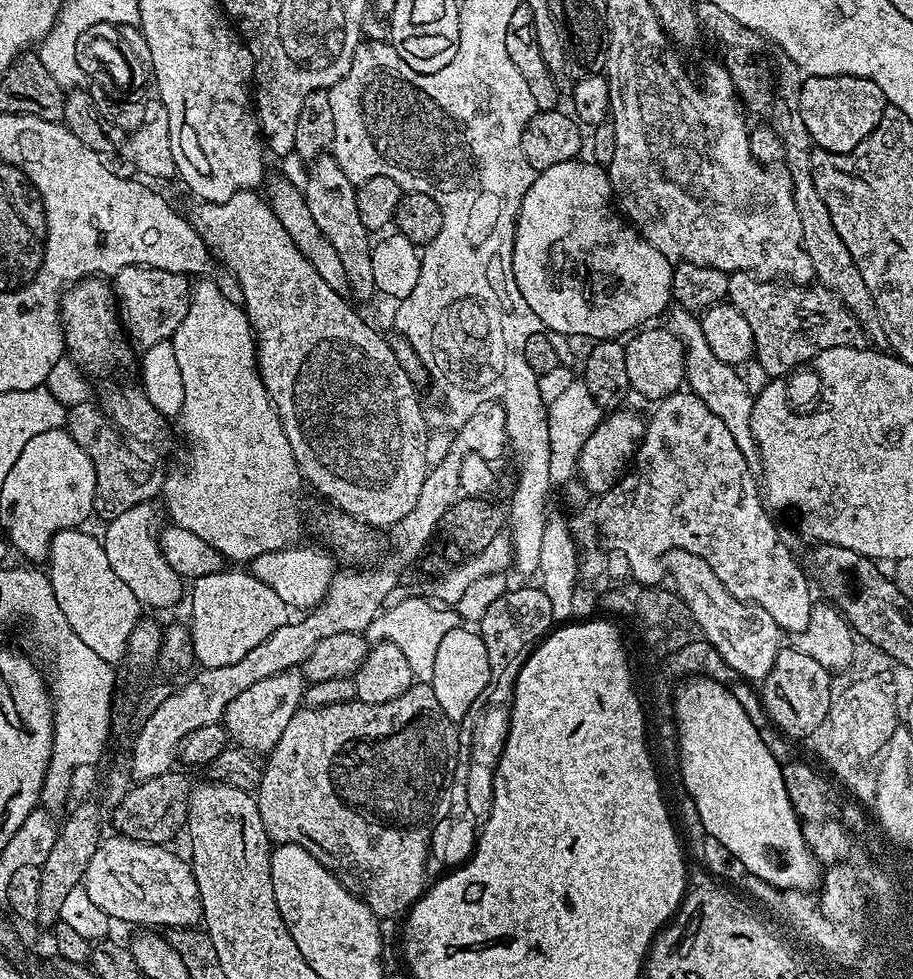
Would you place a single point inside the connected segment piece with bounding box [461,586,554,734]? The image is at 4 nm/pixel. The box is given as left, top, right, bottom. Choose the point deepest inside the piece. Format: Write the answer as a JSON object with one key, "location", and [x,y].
{"location":[513,625]}

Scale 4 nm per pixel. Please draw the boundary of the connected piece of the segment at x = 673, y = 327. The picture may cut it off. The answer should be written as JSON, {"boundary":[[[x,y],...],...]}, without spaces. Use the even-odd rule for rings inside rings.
{"boundary":[[[681,308],[671,309],[666,320],[666,326],[684,345],[687,387],[695,392],[696,397],[702,402],[706,402],[706,406],[710,410],[714,410],[714,414],[718,414],[722,418],[722,422],[726,422],[730,434],[734,434],[734,442],[738,442],[738,448],[742,450],[750,470],[757,478],[762,477],[762,458],[758,454],[758,446],[754,442],[754,434],[752,433],[752,402],[754,396],[751,391],[748,393],[743,378],[738,374],[740,372],[726,362],[719,361],[711,353],[705,335],[702,333],[700,321],[693,313]]]}

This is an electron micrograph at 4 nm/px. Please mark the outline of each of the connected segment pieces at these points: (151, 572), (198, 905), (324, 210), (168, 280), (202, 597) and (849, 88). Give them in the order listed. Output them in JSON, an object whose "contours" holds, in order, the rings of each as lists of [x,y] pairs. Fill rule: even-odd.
{"contours":[[[[152,502],[130,506],[126,514],[118,514],[118,518],[107,521],[102,531],[102,543],[106,558],[110,558],[110,567],[122,582],[126,582],[134,598],[138,598],[145,609],[172,608],[186,596],[185,581],[165,562],[157,533],[152,533],[156,524],[156,506]]],[[[111,834],[112,836],[105,835],[99,846],[94,850],[94,858],[90,858],[90,862],[86,866],[84,871],[84,879],[82,881],[82,887],[87,892],[88,897],[93,900],[98,906],[98,910],[102,910],[107,914],[109,921],[116,922],[121,920],[124,924],[140,924],[136,926],[155,926],[160,930],[171,930],[173,928],[191,928],[201,923],[204,911],[202,910],[202,902],[200,901],[200,895],[198,894],[198,882],[194,878],[192,873],[192,865],[187,859],[184,860],[176,852],[171,852],[171,847],[163,844],[144,844],[142,841],[134,841],[128,839],[128,837],[121,836],[119,834]]],[[[321,154],[307,165],[307,179],[303,181],[302,191],[306,206],[310,206],[310,218],[322,230],[324,237],[338,250],[338,259],[346,269],[346,282],[349,293],[360,300],[368,300],[377,295],[374,282],[373,263],[371,262],[372,248],[370,247],[370,233],[366,226],[362,226],[362,218],[358,214],[356,201],[357,189],[346,178],[342,166],[331,154]]],[[[144,265],[123,267],[122,270],[115,273],[112,285],[127,333],[143,349],[171,339],[177,332],[182,319],[186,318],[192,288],[189,277],[180,272],[145,267]]],[[[221,570],[210,573],[208,576],[193,579],[190,584],[190,600],[192,596],[192,624],[190,623],[190,635],[192,638],[192,655],[195,663],[201,669],[217,668],[218,666],[230,666],[230,662],[238,662],[238,658],[246,658],[258,642],[270,638],[278,626],[289,623],[290,608],[278,598],[278,594],[266,586],[265,582],[251,575],[248,570],[242,572],[228,572]]],[[[810,76],[800,86],[800,113],[802,122],[810,134],[816,148],[824,148],[827,152],[849,152],[858,146],[872,131],[880,125],[886,101],[882,90],[870,82],[870,78],[857,76]]]]}

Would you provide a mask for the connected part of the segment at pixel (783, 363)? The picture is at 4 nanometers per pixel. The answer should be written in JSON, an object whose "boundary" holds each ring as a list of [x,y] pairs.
{"boundary":[[[733,272],[728,277],[728,298],[727,303],[734,305],[738,310],[738,314],[742,314],[742,318],[746,318],[746,323],[750,325],[750,334],[754,334],[754,360],[760,363],[760,368],[772,378],[784,378],[795,370],[799,364],[815,361],[816,355],[822,350],[830,350],[834,346],[850,346],[851,348],[867,348],[870,344],[869,333],[865,332],[864,327],[858,322],[858,318],[854,318],[852,311],[839,300],[836,293],[830,291],[829,288],[821,288],[819,286],[797,286],[787,282],[777,282],[774,280],[761,280],[759,276],[752,275],[751,272]]]}

